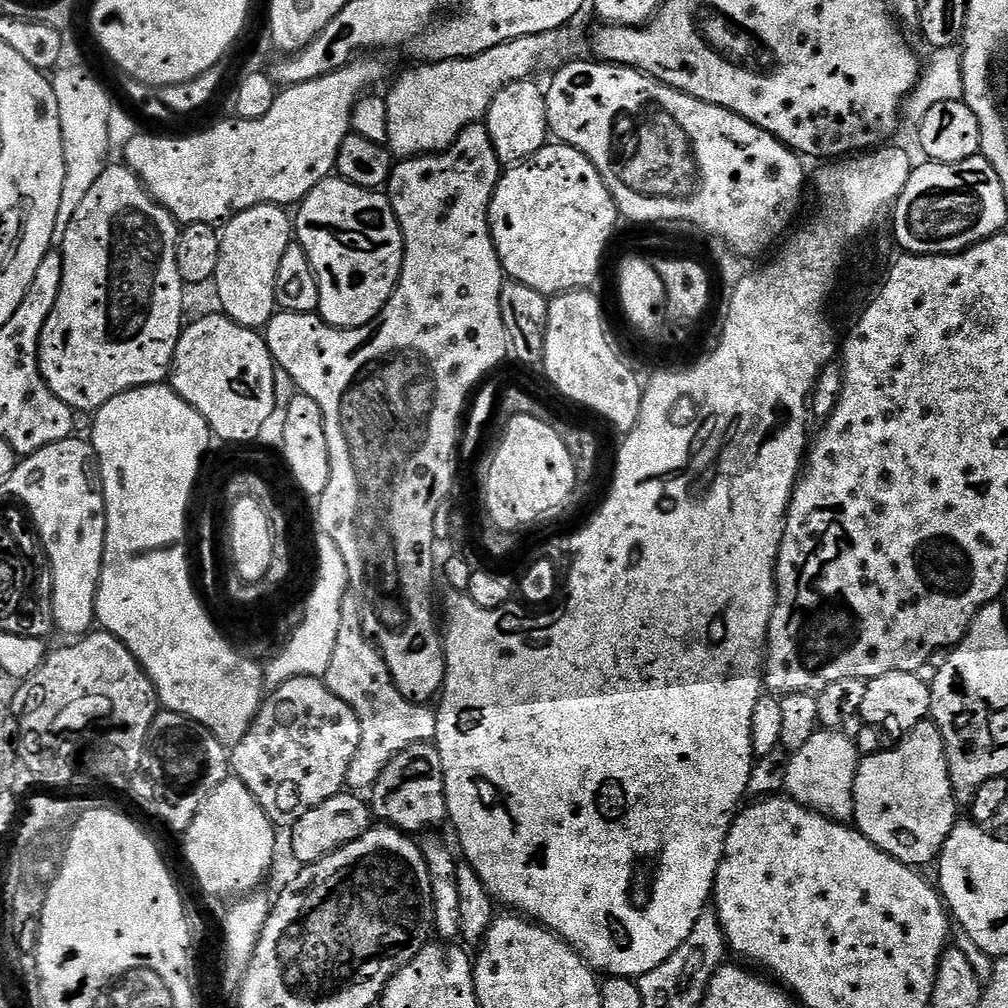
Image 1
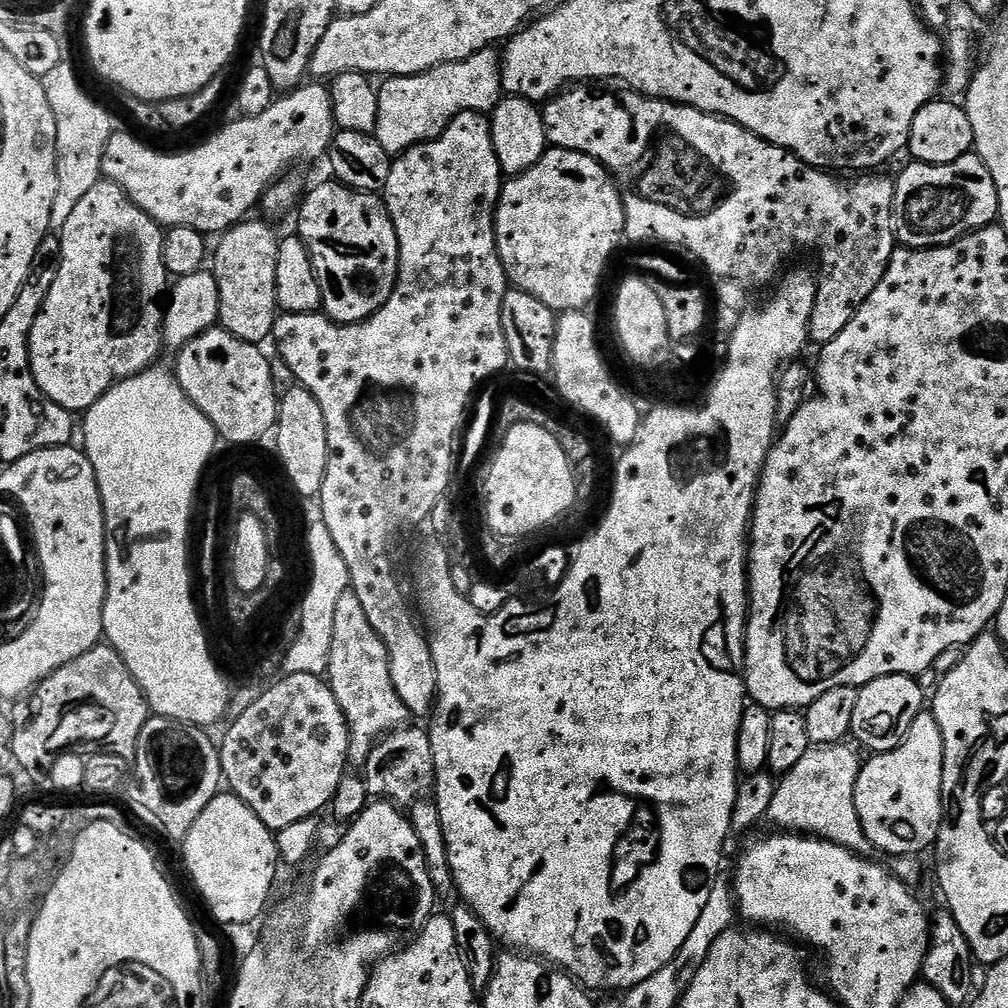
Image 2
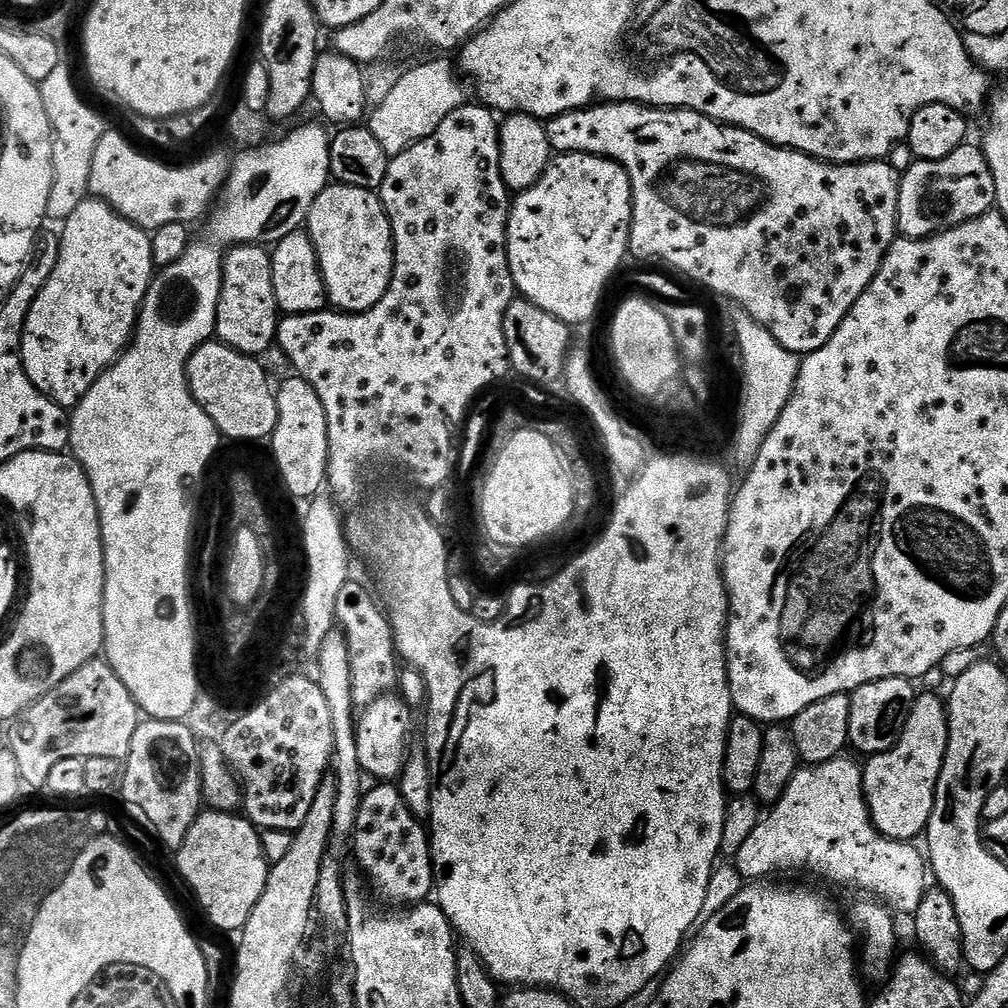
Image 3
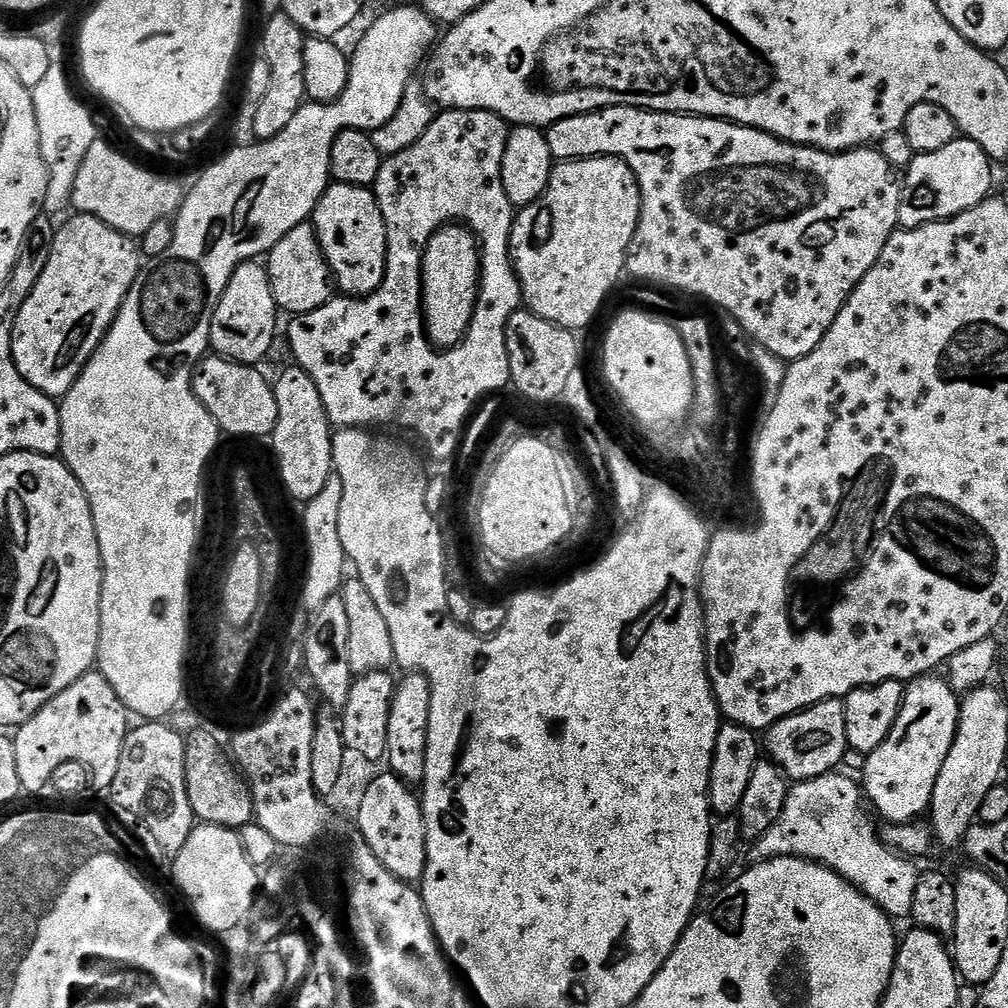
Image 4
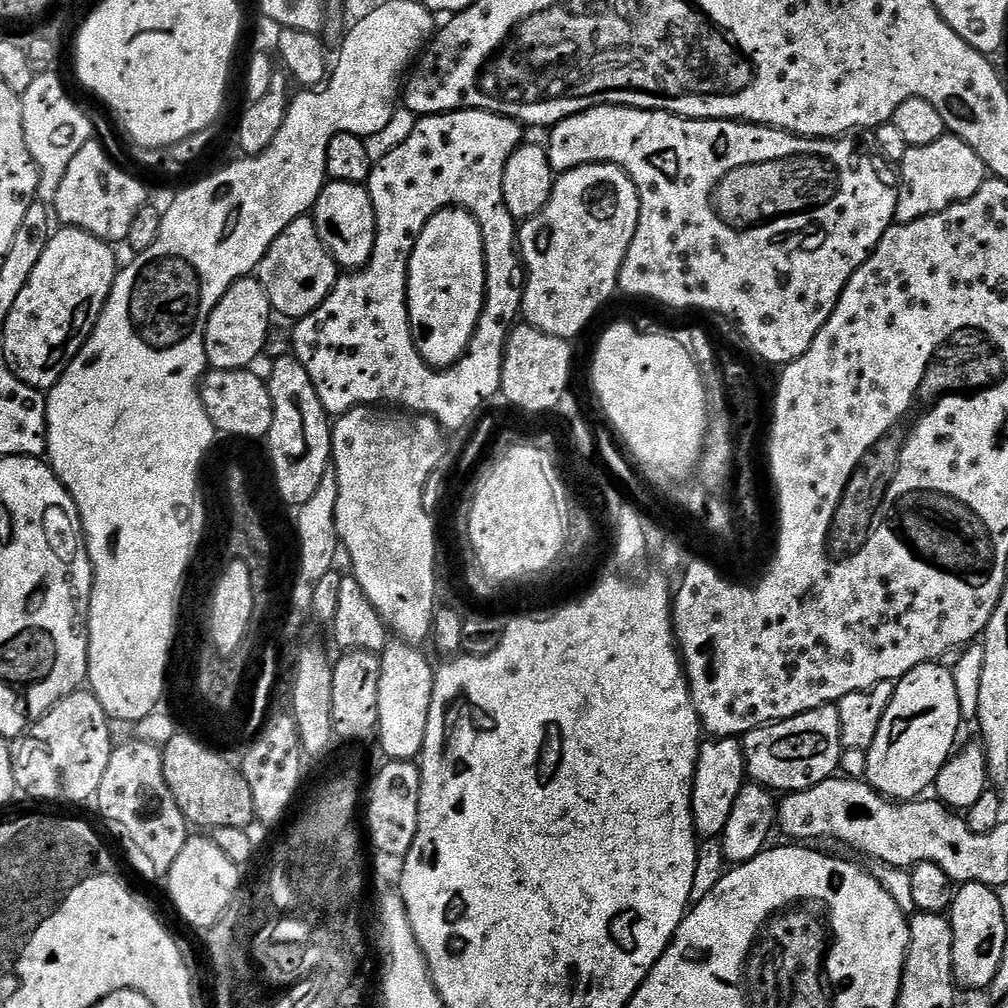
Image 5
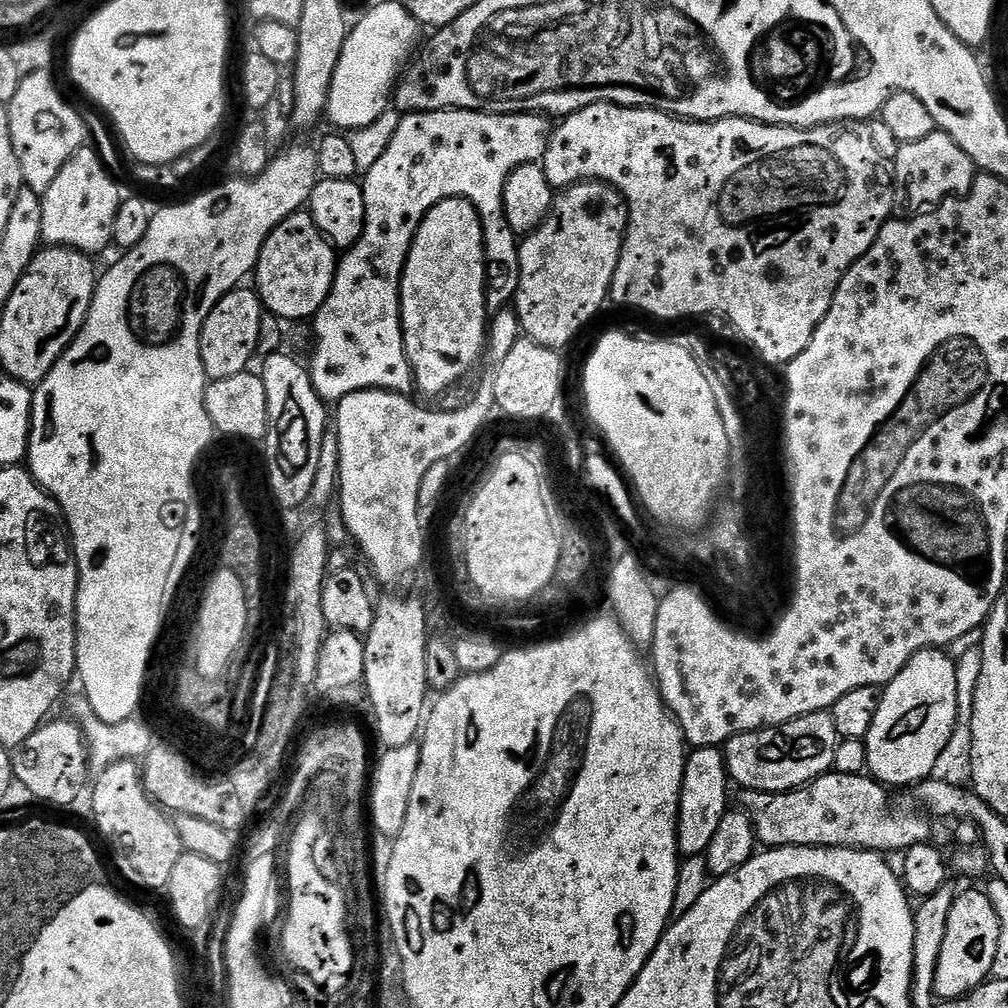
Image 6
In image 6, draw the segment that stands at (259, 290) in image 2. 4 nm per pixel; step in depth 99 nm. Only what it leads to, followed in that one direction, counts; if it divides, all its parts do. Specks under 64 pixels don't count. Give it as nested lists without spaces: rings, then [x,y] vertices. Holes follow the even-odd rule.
[[[251,287],[233,288],[216,303],[206,318],[200,335],[200,353],[204,374],[209,381],[234,378],[234,374],[245,371],[258,352],[258,334],[262,326],[265,307]]]

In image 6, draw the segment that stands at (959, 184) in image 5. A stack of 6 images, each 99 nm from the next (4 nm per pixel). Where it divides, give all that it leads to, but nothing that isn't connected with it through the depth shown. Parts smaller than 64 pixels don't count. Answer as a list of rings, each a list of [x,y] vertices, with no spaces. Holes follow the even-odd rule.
[[[934,131],[918,142],[900,144],[894,164],[896,185],[895,211],[901,217],[911,218],[927,212],[946,200],[967,196],[975,182],[978,169],[972,159],[950,138],[947,132]]]

